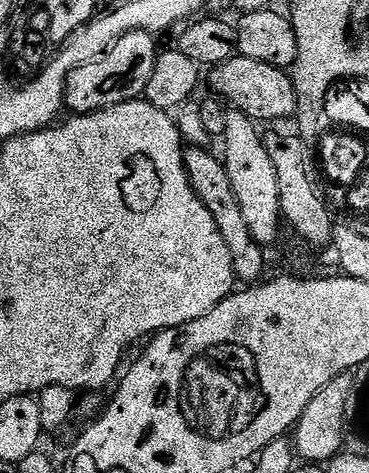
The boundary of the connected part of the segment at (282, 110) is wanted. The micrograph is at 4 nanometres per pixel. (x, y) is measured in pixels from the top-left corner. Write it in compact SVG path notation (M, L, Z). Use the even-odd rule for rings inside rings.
M235 54L234 58L213 68L209 75L210 87L215 91L211 92L219 100L225 101L233 110L244 113L259 124L274 123L289 115L291 118L298 110L294 80L276 65L264 65L264 61L252 61L252 57Z

